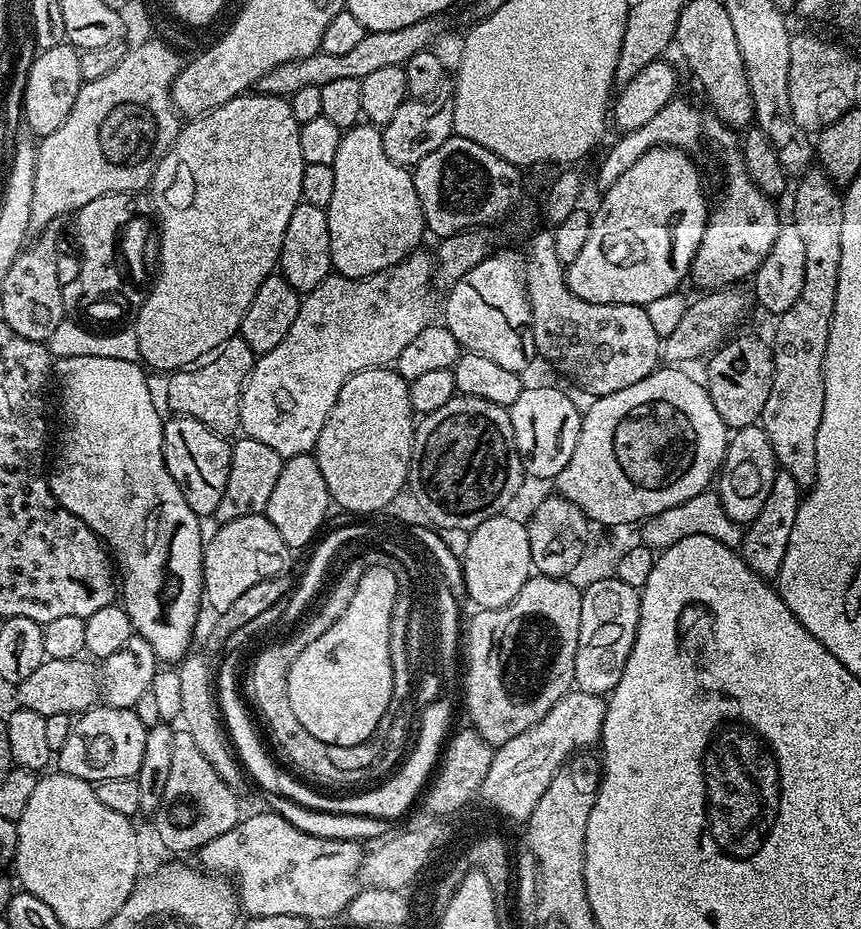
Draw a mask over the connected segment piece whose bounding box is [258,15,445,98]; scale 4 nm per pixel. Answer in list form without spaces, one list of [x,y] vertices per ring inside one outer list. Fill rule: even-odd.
[[[443,15],[431,16],[422,22],[414,22],[414,26],[402,26],[402,30],[366,32],[362,42],[346,54],[328,54],[319,51],[312,56],[298,58],[294,62],[285,62],[267,72],[259,80],[259,91],[269,96],[289,98],[304,86],[321,88],[326,86],[326,82],[334,82],[337,78],[354,78],[361,81],[374,70],[386,66],[403,66],[408,59],[414,57],[414,54],[433,47],[432,43],[444,32],[444,19]]]

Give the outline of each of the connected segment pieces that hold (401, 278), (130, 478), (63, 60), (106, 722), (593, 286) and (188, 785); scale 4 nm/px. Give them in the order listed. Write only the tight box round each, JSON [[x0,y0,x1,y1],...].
[[239,250,434,458],[54,358,205,662],[22,42,82,138],[58,706,148,782],[566,148,710,306],[154,730,242,853]]

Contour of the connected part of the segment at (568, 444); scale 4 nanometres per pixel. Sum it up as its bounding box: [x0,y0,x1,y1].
[508,387,582,481]

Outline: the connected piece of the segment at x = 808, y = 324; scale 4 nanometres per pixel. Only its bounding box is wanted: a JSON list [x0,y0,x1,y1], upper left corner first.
[758,170,844,490]

